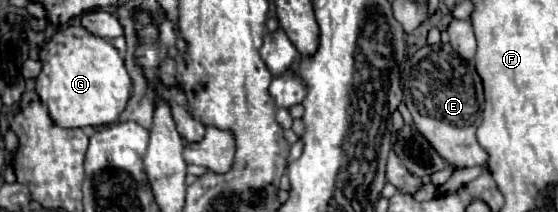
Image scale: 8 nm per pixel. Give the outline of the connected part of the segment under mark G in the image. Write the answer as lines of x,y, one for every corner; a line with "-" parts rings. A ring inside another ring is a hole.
68,26
52,36
40,60
44,68
36,78
36,92
62,128
112,124
124,112
132,94
132,78
120,52
108,40
90,34
84,26

